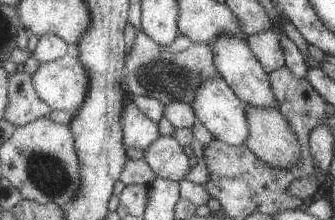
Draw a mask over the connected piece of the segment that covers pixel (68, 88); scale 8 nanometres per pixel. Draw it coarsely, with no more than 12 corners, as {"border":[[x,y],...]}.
{"border":[[79,56],[43,63],[37,93],[77,114],[92,90]]}

